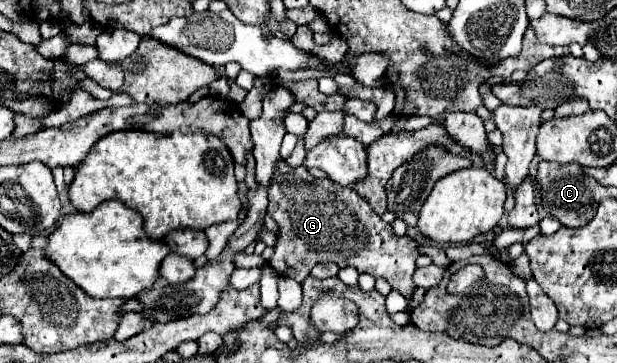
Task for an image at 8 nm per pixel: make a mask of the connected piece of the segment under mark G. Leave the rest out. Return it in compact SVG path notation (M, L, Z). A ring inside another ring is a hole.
M283 161L269 189L267 213L277 221L281 231L273 247L275 253L269 259L277 275L295 277L295 281L301 283L313 265L331 261L339 267L355 267L359 273L383 277L391 289L411 299L415 287L411 277L419 255L415 241L407 235L397 237L391 225L383 223L357 193L347 193L347 189L335 185L331 179L315 179L305 167L291 169Z

